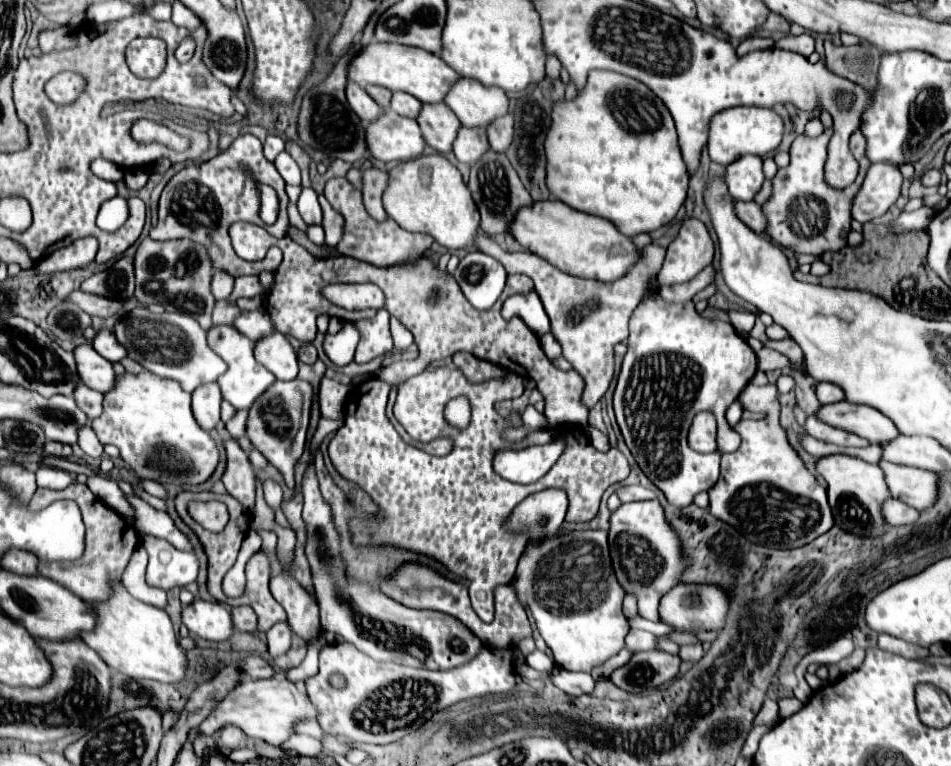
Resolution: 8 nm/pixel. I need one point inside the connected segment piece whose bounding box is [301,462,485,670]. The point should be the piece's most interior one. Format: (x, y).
(384, 629)

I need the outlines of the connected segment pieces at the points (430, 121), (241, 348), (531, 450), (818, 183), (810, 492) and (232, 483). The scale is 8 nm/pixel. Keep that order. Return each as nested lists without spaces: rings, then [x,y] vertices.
[[[423,104],[421,112],[417,116],[417,124],[421,128],[421,134],[425,142],[435,148],[441,154],[451,152],[453,140],[457,136],[457,128],[461,128],[461,122],[445,104]]]
[[[211,326],[207,330],[207,342],[211,346],[211,350],[227,364],[227,372],[221,374],[217,378],[217,384],[221,388],[221,394],[225,400],[229,400],[237,410],[245,408],[249,410],[253,400],[265,392],[265,388],[269,388],[269,384],[273,384],[275,376],[261,364],[257,364],[255,356],[253,356],[253,342],[247,336],[241,336],[241,332],[237,332],[233,326]]]
[[[557,439],[521,450],[497,450],[493,454],[493,470],[509,482],[533,484],[551,470],[564,449],[565,441]]]
[[[827,128],[819,138],[799,136],[791,146],[791,162],[779,168],[773,178],[773,192],[769,200],[761,206],[765,214],[765,234],[783,248],[791,248],[795,254],[811,254],[819,258],[823,252],[837,252],[847,246],[847,234],[851,230],[851,208],[853,200],[863,184],[863,178],[871,166],[865,154],[865,138],[859,130],[853,132],[849,148],[859,162],[857,180],[845,190],[833,190],[823,180],[825,152],[833,136],[833,128]]]
[[[779,414],[765,416],[761,420],[743,418],[735,426],[735,430],[741,436],[741,446],[733,454],[725,454],[721,458],[721,478],[709,490],[709,512],[715,518],[741,530],[747,540],[769,548],[801,548],[813,542],[817,536],[825,534],[833,526],[833,514],[827,502],[827,492],[817,482],[817,478],[811,472],[807,472],[797,452],[789,446],[785,430],[779,424]]]
[[[235,440],[225,442],[227,452],[227,468],[221,476],[227,492],[237,498],[247,512],[253,510],[255,500],[255,470],[247,458],[247,454],[239,448]]]

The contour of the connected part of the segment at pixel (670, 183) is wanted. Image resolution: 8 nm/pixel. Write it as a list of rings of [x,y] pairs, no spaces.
[[[593,70],[587,76],[587,84],[573,100],[553,104],[551,126],[545,136],[545,158],[545,182],[557,200],[613,222],[617,230],[629,238],[669,224],[687,196],[689,176],[667,106],[643,82],[619,72]]]

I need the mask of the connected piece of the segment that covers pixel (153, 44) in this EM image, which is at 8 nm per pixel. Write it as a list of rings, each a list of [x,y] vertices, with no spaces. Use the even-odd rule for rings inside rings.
[[[135,38],[125,50],[125,60],[135,76],[151,80],[165,68],[167,46],[161,38]]]

